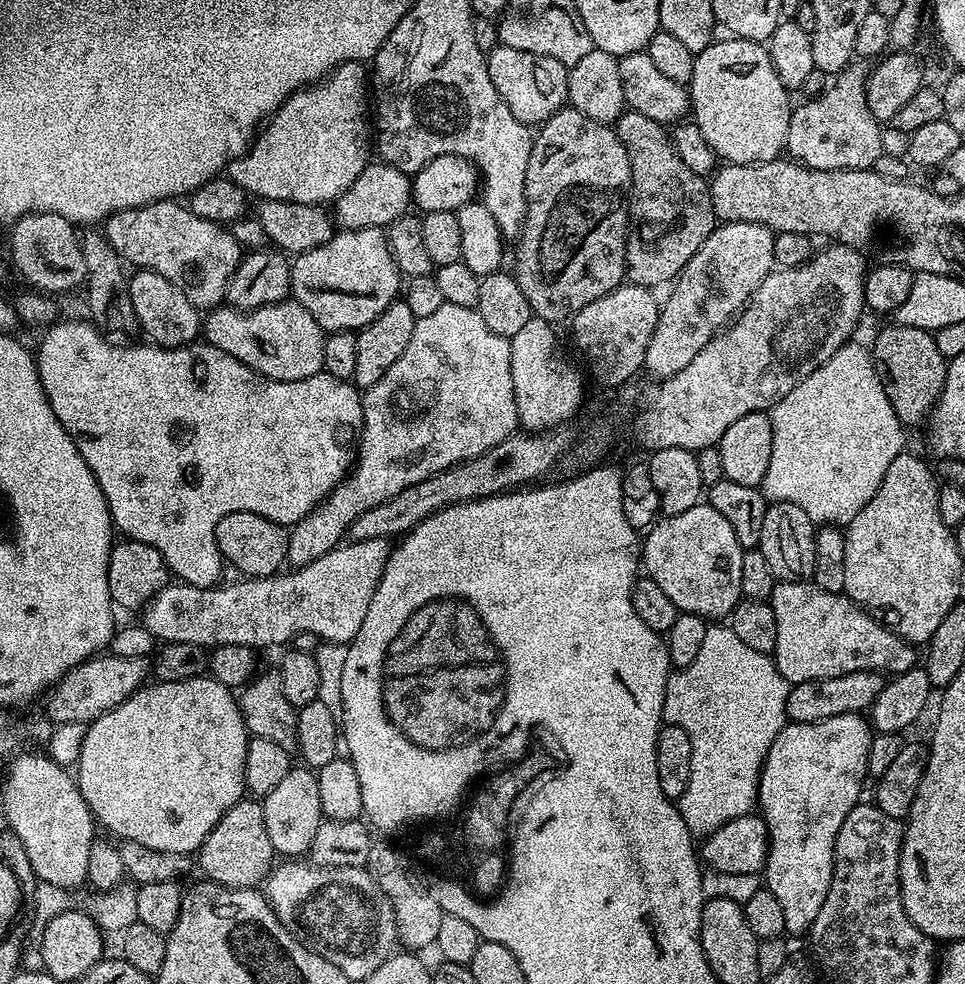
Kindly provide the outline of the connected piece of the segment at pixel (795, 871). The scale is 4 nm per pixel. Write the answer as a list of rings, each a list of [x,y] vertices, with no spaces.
[[[861,713],[838,714],[838,718],[826,718],[813,724],[785,723],[784,729],[774,738],[774,746],[764,759],[760,771],[760,795],[758,812],[768,827],[768,860],[764,863],[763,883],[778,898],[782,906],[785,933],[800,936],[811,929],[822,902],[826,902],[826,890],[830,890],[834,870],[834,846],[846,814],[861,803],[860,791],[864,780],[869,779],[868,755],[874,729]]]

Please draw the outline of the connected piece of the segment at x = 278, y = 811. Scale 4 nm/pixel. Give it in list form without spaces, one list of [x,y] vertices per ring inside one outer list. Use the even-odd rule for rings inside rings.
[[[293,766],[286,778],[282,778],[282,782],[278,782],[270,794],[262,797],[262,803],[266,834],[270,838],[273,853],[280,858],[300,858],[311,853],[314,834],[318,834],[318,826],[325,821],[316,772],[307,766]]]

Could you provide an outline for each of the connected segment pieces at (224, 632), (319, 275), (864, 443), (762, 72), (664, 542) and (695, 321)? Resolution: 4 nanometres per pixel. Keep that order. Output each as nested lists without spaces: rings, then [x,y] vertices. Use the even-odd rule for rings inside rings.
[[[385,538],[352,540],[341,542],[322,554],[322,558],[314,558],[314,562],[283,574],[257,580],[236,578],[233,584],[221,583],[215,588],[172,582],[144,605],[142,623],[157,641],[190,642],[205,650],[222,646],[272,648],[275,644],[287,645],[303,631],[316,635],[320,642],[329,640],[347,646],[362,630],[370,598],[374,598],[392,549]]]
[[[346,230],[337,231],[329,241],[301,252],[291,266],[291,299],[306,306],[325,333],[356,332],[374,322],[401,295],[400,272],[346,272]]]
[[[856,343],[843,344],[826,363],[818,366],[818,370],[814,370],[814,374],[802,378],[802,382],[798,382],[798,386],[794,386],[794,390],[790,390],[790,394],[786,394],[786,398],[779,400],[770,410],[774,446],[770,446],[770,466],[766,466],[766,478],[762,485],[764,498],[769,502],[790,502],[794,506],[799,506],[800,509],[806,510],[806,514],[816,526],[847,525],[848,521],[854,518],[854,514],[858,514],[858,510],[862,510],[862,506],[866,506],[866,502],[870,502],[870,498],[874,498],[878,486],[882,486],[882,478],[886,478],[886,469],[890,467],[890,462],[894,462],[894,458],[898,458],[898,454],[905,451],[906,448],[906,444],[904,444],[905,425],[901,424],[898,414],[894,414],[894,406],[890,406],[890,398],[882,386],[881,375],[876,370],[872,353],[865,345],[863,348],[862,345]]]
[[[739,38],[724,39],[728,40],[717,39],[706,46],[706,50],[695,53],[693,76],[686,85],[690,97],[690,116],[698,130],[702,130],[702,138],[706,138],[721,161],[729,164],[765,164],[785,151],[794,104],[788,101],[789,89],[778,82],[774,62],[770,62],[770,54],[763,43]]]
[[[707,502],[690,506],[690,510],[683,514],[664,516],[657,519],[651,528],[647,529],[642,540],[642,568],[647,579],[658,582],[662,586],[662,594],[674,602],[680,612],[689,612],[695,616],[702,616],[709,622],[719,621],[721,618],[731,617],[732,611],[740,603],[740,587],[742,586],[742,558],[745,549],[740,547],[730,522],[718,514],[718,510],[711,508]]]
[[[730,220],[717,226],[706,238],[706,242],[702,242],[702,246],[698,246],[696,253],[686,262],[686,266],[671,285],[672,293],[669,294],[668,301],[663,301],[656,329],[646,350],[644,359],[646,372],[656,376],[655,378],[663,378],[678,374],[678,370],[688,366],[690,358],[694,358],[694,354],[698,354],[698,350],[702,350],[706,342],[720,335],[740,315],[754,290],[774,270],[775,264],[772,263],[775,262],[776,255],[778,255],[776,236],[772,229],[766,226],[741,220]]]

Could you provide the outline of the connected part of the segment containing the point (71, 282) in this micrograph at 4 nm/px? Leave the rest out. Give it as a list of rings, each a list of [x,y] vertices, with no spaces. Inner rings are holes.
[[[31,212],[29,214],[29,216],[20,216],[19,219],[17,219],[17,224],[14,225],[15,223],[13,223],[11,225],[12,228],[12,260],[11,263],[14,265],[15,268],[15,264],[16,263],[16,268],[18,271],[21,272],[22,275],[25,276],[26,279],[29,280],[31,285],[31,287],[33,289],[42,291],[42,292],[46,292],[49,294],[60,294],[60,293],[56,293],[56,292],[68,292],[71,290],[71,288],[76,288],[81,285],[83,285],[85,283],[86,277],[88,275],[88,271],[86,270],[86,262],[84,261],[84,249],[85,249],[85,245],[83,243],[80,244],[80,240],[78,237],[76,237],[76,232],[77,229],[73,226],[73,224],[71,222],[69,222],[69,220],[67,220],[66,218],[62,218],[61,216],[59,216],[58,214],[50,214],[49,212]]]

